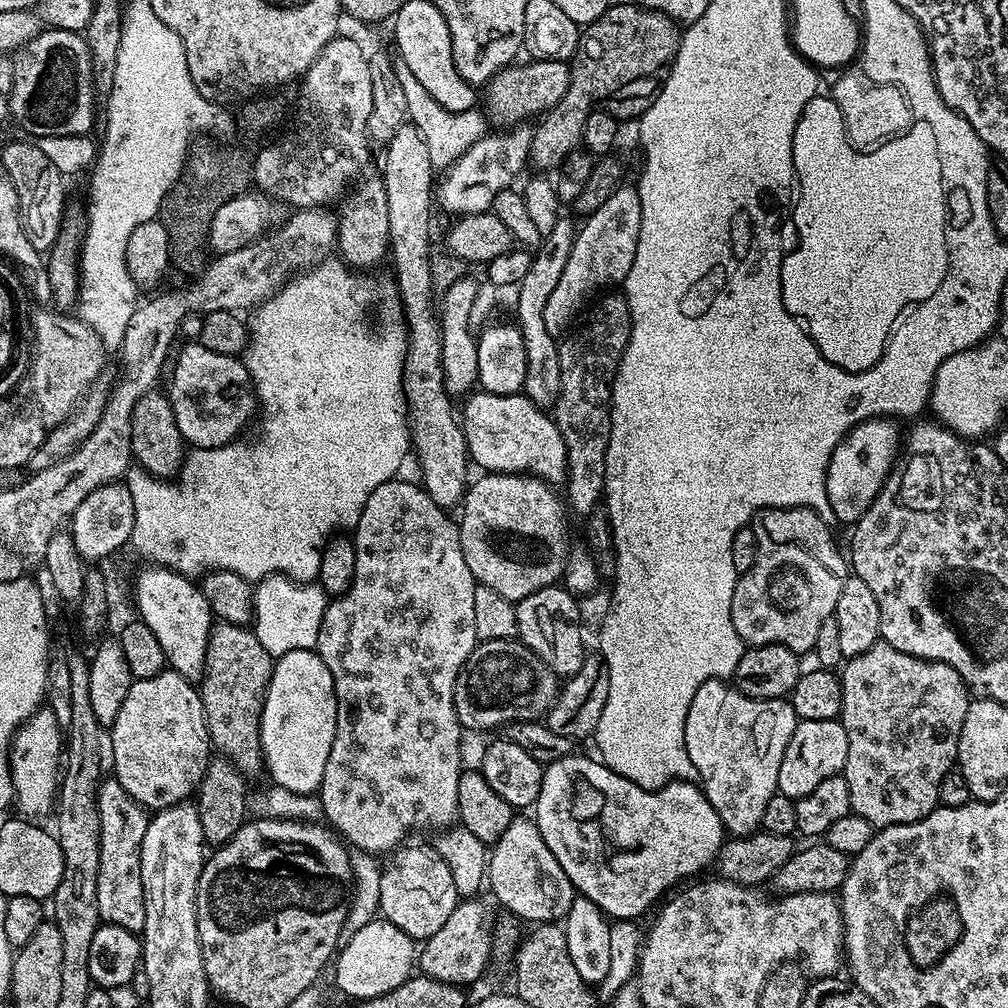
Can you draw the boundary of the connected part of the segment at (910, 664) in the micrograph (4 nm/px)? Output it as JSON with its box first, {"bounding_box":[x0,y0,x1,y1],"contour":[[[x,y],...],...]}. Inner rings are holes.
{"bounding_box":[838,642,970,829],"contour":[[[877,642],[857,656],[849,656],[843,661],[842,671],[839,673],[842,686],[842,710],[838,717],[840,725],[846,730],[846,762],[842,775],[846,778],[846,786],[850,786],[850,806],[857,816],[866,818],[873,829],[889,828],[895,824],[909,824],[918,822],[929,816],[940,804],[940,783],[946,774],[953,771],[956,764],[956,751],[958,750],[958,738],[962,734],[962,722],[966,718],[966,710],[970,703],[968,685],[964,683],[958,670],[954,666],[946,666],[942,662],[933,660],[919,660],[910,654],[902,654],[902,650],[894,650],[894,646],[883,642]]]}

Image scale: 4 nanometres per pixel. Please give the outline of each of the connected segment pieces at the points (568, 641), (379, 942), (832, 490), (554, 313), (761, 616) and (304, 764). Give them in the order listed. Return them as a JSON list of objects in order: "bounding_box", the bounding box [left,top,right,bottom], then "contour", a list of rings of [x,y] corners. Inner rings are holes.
[{"bounding_box":[515,586,586,678],"contour":[[[563,586],[540,588],[534,594],[515,601],[519,639],[560,678],[573,676],[586,655],[584,636],[580,633],[580,608],[576,604],[579,604],[577,597]]]},{"bounding_box":[332,918,415,1002],"contour":[[[373,918],[343,943],[335,957],[332,971],[339,990],[363,1002],[397,989],[413,973],[415,960],[414,940],[389,921]]]},{"bounding_box":[826,418,902,526],"contour":[[[877,418],[862,422],[852,429],[834,450],[826,474],[826,494],[830,498],[830,506],[834,510],[836,520],[839,523],[848,524],[847,526],[855,525],[856,521],[862,518],[862,514],[866,514],[866,510],[882,490],[886,478],[892,473],[892,469],[898,460],[898,453],[902,448],[902,432],[896,429],[896,424],[897,421],[892,418]]]},{"bounding_box":[544,182,642,338],"contour":[[[628,182],[621,183],[620,188],[614,190],[614,194],[610,194],[610,198],[606,198],[606,202],[602,202],[602,206],[598,206],[598,210],[587,216],[583,223],[574,238],[566,270],[562,270],[562,278],[558,278],[558,286],[554,286],[554,294],[550,294],[550,302],[544,307],[546,330],[557,338],[569,331],[568,323],[577,319],[576,311],[580,307],[583,309],[597,294],[611,289],[608,288],[611,284],[623,285],[630,274],[638,250],[638,234],[642,230],[639,187],[632,185],[631,188]]]},{"bounding_box":[732,508,850,654],"contour":[[[763,508],[751,525],[758,538],[758,558],[749,572],[743,573],[734,586],[732,621],[745,645],[781,644],[798,654],[812,652],[814,638],[826,618],[834,615],[838,606],[838,594],[842,594],[842,582],[850,568],[840,557],[832,541],[829,521],[823,520],[809,508]]]},{"bounding_box":[260,649,336,796],"contour":[[[313,649],[290,650],[290,654],[282,654],[275,657],[272,666],[272,677],[268,683],[268,689],[264,695],[264,705],[262,706],[262,718],[260,719],[260,741],[262,742],[262,754],[264,755],[264,766],[267,775],[272,775],[271,783],[278,788],[285,788],[291,792],[296,792],[300,796],[315,793],[322,782],[322,774],[326,774],[326,762],[330,758],[330,746],[334,746],[334,734],[336,733],[336,691],[334,690],[334,678],[330,670],[326,670],[326,662]]]}]

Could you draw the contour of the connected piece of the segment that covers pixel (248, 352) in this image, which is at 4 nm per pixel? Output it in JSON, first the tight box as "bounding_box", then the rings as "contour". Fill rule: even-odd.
{"bounding_box":[126,258,410,582],"contour":[[[329,258],[321,262],[321,264],[315,264],[307,272],[299,273],[292,277],[283,288],[280,289],[276,295],[272,296],[266,303],[261,304],[259,308],[255,309],[251,313],[252,320],[250,319],[250,335],[248,337],[248,347],[242,353],[242,359],[244,365],[248,367],[248,373],[252,378],[252,386],[256,390],[256,399],[258,401],[258,412],[260,420],[260,433],[256,436],[256,444],[240,444],[241,442],[233,442],[230,444],[224,444],[220,448],[198,448],[193,447],[191,451],[185,455],[184,463],[180,465],[180,471],[178,473],[178,479],[175,482],[169,482],[164,478],[157,478],[151,476],[149,472],[144,471],[139,466],[129,467],[126,473],[126,483],[130,492],[133,494],[134,500],[134,528],[133,534],[130,539],[131,547],[136,547],[136,552],[140,556],[145,556],[145,561],[151,562],[153,565],[161,568],[169,568],[172,572],[181,572],[183,576],[189,578],[199,577],[201,574],[217,568],[218,570],[230,570],[234,574],[238,574],[242,578],[246,578],[250,582],[259,582],[265,580],[268,576],[281,575],[287,576],[289,580],[295,580],[297,582],[312,582],[320,575],[320,563],[322,562],[322,554],[324,553],[324,546],[328,543],[330,537],[333,534],[339,533],[341,530],[355,529],[358,518],[362,514],[362,506],[366,506],[366,498],[370,498],[370,494],[374,494],[374,490],[378,490],[378,486],[389,483],[393,479],[391,477],[399,470],[404,464],[404,455],[409,455],[410,452],[410,433],[408,430],[408,403],[404,397],[404,359],[406,358],[406,350],[408,349],[408,326],[404,323],[404,309],[397,299],[398,292],[395,287],[389,286],[384,292],[384,297],[380,300],[380,290],[372,280],[367,280],[367,275],[357,274],[349,265],[345,264],[343,259]],[[380,300],[380,316],[376,322],[376,329],[372,329],[368,325],[368,308],[372,308]]]}

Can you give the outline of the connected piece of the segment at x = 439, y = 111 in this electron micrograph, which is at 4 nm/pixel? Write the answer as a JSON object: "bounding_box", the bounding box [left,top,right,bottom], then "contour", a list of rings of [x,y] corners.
{"bounding_box":[395,63,486,170],"contour":[[[397,63],[395,69],[396,81],[402,86],[406,98],[408,119],[428,141],[430,162],[433,169],[444,170],[448,168],[452,161],[456,160],[466,150],[470,150],[470,146],[474,146],[474,142],[478,142],[484,137],[486,134],[486,128],[484,128],[485,113],[479,107],[461,112],[446,110],[442,106],[438,106],[438,102],[434,102],[434,98],[430,98],[429,92],[422,87],[422,82],[418,82],[418,78],[414,78],[414,74],[410,74],[410,66]]]}

